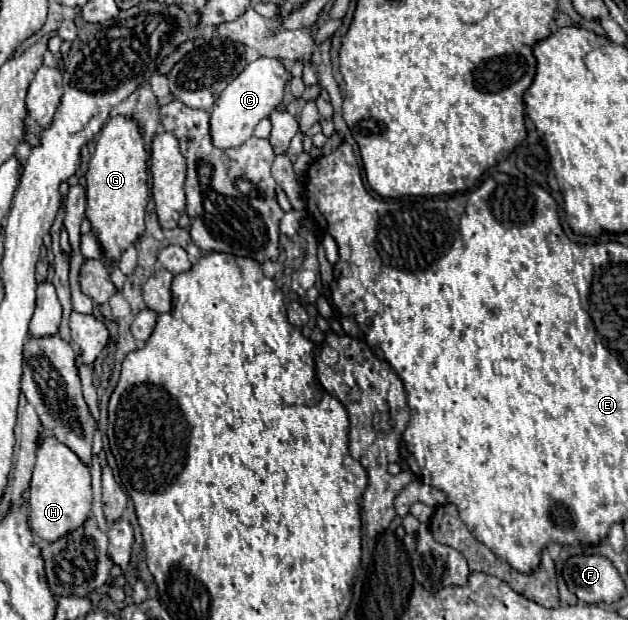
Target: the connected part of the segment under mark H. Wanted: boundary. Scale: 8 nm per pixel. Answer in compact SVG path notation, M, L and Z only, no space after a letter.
M53 435L41 439L37 447L35 469L29 487L29 527L43 541L57 541L65 533L77 529L91 515L93 491L89 467Z

